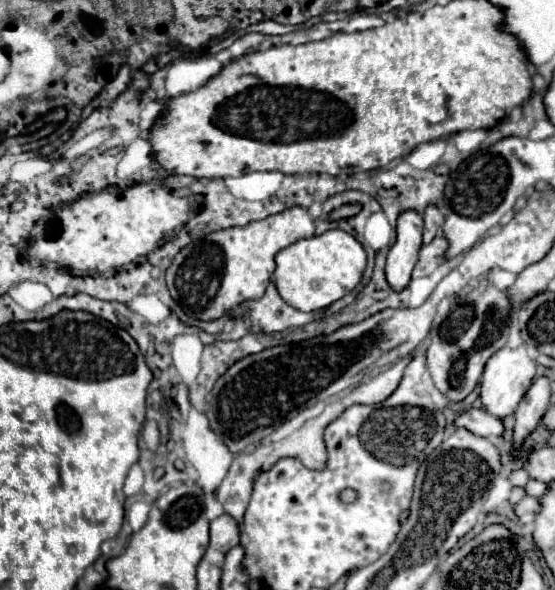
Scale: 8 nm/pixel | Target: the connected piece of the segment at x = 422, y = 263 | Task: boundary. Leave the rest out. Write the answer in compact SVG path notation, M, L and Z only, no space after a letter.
M435 236L429 244L423 244L421 250L419 250L419 258L417 258L417 264L413 268L413 278L419 278L419 276L429 276L437 266L441 266L445 260L443 260L443 254L447 250L447 242L443 236Z

